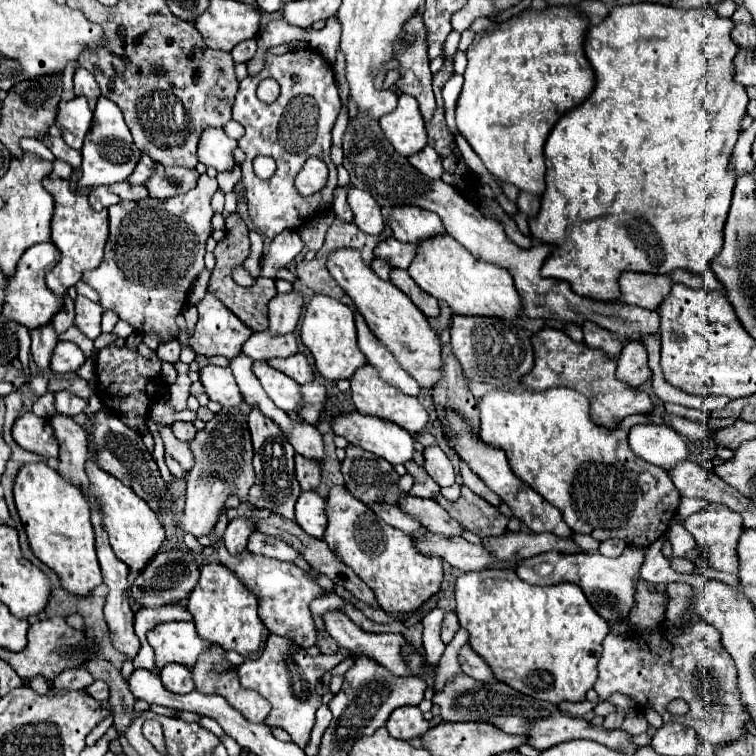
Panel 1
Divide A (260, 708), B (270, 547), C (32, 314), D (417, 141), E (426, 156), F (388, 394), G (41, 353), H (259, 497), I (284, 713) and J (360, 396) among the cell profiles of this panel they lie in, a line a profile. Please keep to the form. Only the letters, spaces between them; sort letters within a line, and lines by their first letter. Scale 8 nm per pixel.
A
B
C
D
E
F J
G
H
I

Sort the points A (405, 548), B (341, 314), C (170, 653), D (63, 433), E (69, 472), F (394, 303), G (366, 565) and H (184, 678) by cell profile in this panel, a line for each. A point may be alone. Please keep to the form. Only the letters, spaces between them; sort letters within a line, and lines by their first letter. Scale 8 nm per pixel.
A G
B
C
D E
F
H

